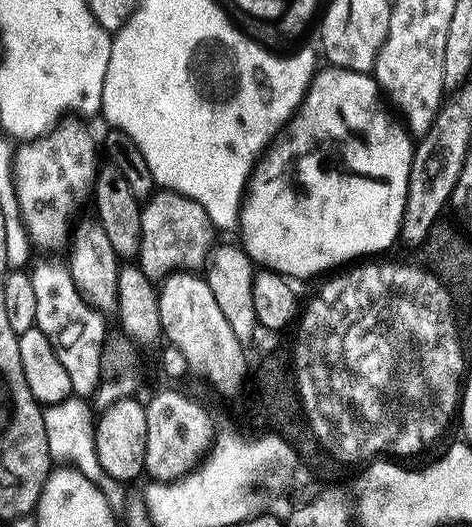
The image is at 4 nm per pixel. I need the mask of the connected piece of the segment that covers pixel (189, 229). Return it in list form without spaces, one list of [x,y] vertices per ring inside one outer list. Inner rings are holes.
[[[155,189],[149,198],[142,202],[140,216],[140,248],[136,264],[144,276],[161,280],[173,272],[194,272],[205,267],[206,255],[215,245],[216,230],[211,225],[208,213],[188,196],[176,191]]]

